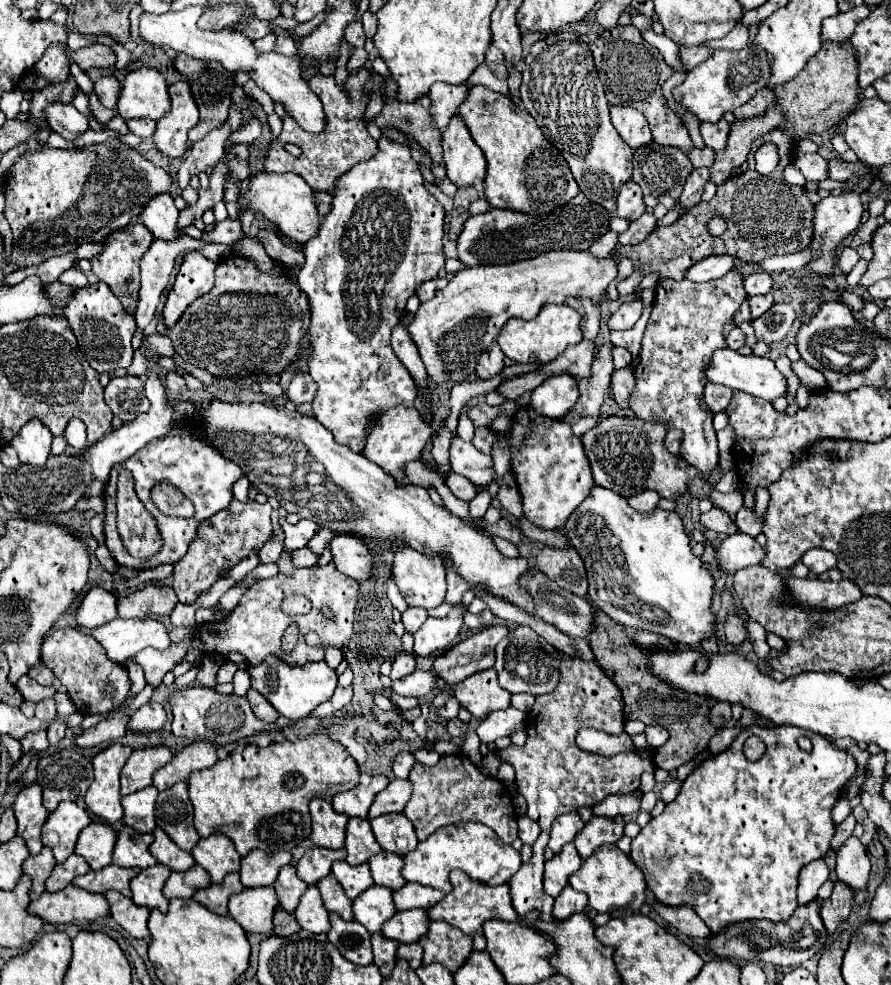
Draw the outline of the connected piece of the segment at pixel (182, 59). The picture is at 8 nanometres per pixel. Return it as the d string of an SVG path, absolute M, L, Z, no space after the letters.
M184 54L174 56L174 66L192 84L192 94L194 94L198 110L200 110L198 124L188 132L188 142L194 144L194 142L202 140L210 130L218 128L226 120L228 108L230 108L230 92L234 90L234 80L232 80L230 72L224 70L222 66L218 66L216 62L202 62L202 60L194 60L190 56L184 56Z

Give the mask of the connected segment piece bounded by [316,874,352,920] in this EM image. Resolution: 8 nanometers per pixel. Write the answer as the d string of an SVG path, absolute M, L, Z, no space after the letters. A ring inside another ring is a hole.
M332 874L318 880L316 888L320 890L320 896L328 912L336 912L342 920L352 920L352 900L346 898L342 886L336 882Z

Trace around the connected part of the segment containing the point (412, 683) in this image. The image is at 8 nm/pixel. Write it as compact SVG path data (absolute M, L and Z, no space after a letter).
M416 670L410 676L404 676L402 680L392 682L392 692L400 694L400 696L414 696L414 698L422 698L426 696L432 688L438 688L440 680L434 676L434 672L422 672Z

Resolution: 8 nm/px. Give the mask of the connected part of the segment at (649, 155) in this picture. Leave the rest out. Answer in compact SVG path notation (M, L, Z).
M656 142L652 144L646 144L642 148L636 148L634 150L634 174L632 174L632 180L642 188L644 196L654 196L658 198L660 194L670 194L672 198L678 198L680 192L682 192L682 186L686 182L686 178L690 176L690 172L694 170L690 158L680 150L680 148L674 148L674 146L660 146Z

